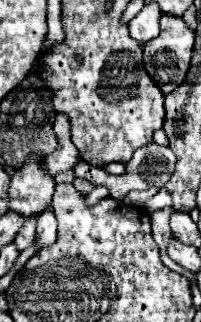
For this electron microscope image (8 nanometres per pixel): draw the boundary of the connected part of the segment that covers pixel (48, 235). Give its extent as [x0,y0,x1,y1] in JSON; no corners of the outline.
[36,207,56,247]

